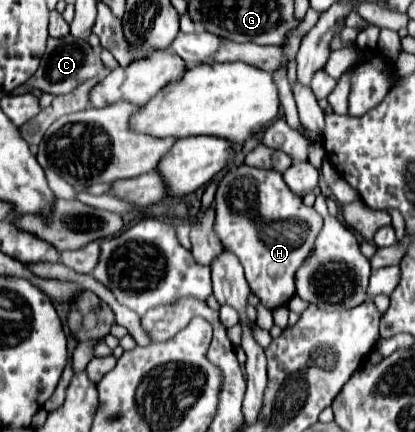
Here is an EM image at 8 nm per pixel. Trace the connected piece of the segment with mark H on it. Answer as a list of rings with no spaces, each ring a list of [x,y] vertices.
[[[241,164],[229,170],[217,186],[213,230],[223,248],[237,256],[245,268],[251,292],[267,308],[283,306],[293,298],[295,270],[309,256],[321,226],[323,220],[319,214],[307,208],[299,196],[291,194],[283,176],[275,170],[259,170]]]

